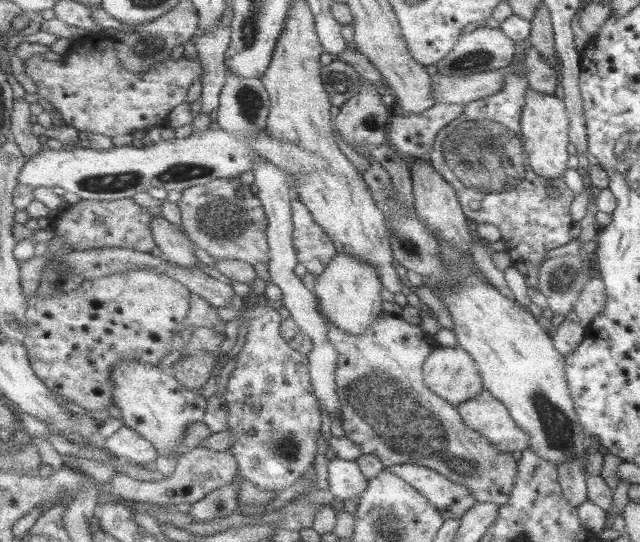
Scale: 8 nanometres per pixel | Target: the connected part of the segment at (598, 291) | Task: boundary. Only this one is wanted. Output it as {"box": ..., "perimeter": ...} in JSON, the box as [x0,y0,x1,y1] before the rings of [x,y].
{"box":[571,276,607,328],"perimeter":[[[596,276],[596,278],[583,284],[583,290],[579,292],[579,296],[577,296],[577,300],[572,306],[571,315],[576,322],[587,328],[591,319],[603,309],[605,300],[607,300],[607,297],[605,297],[605,286]]]}

